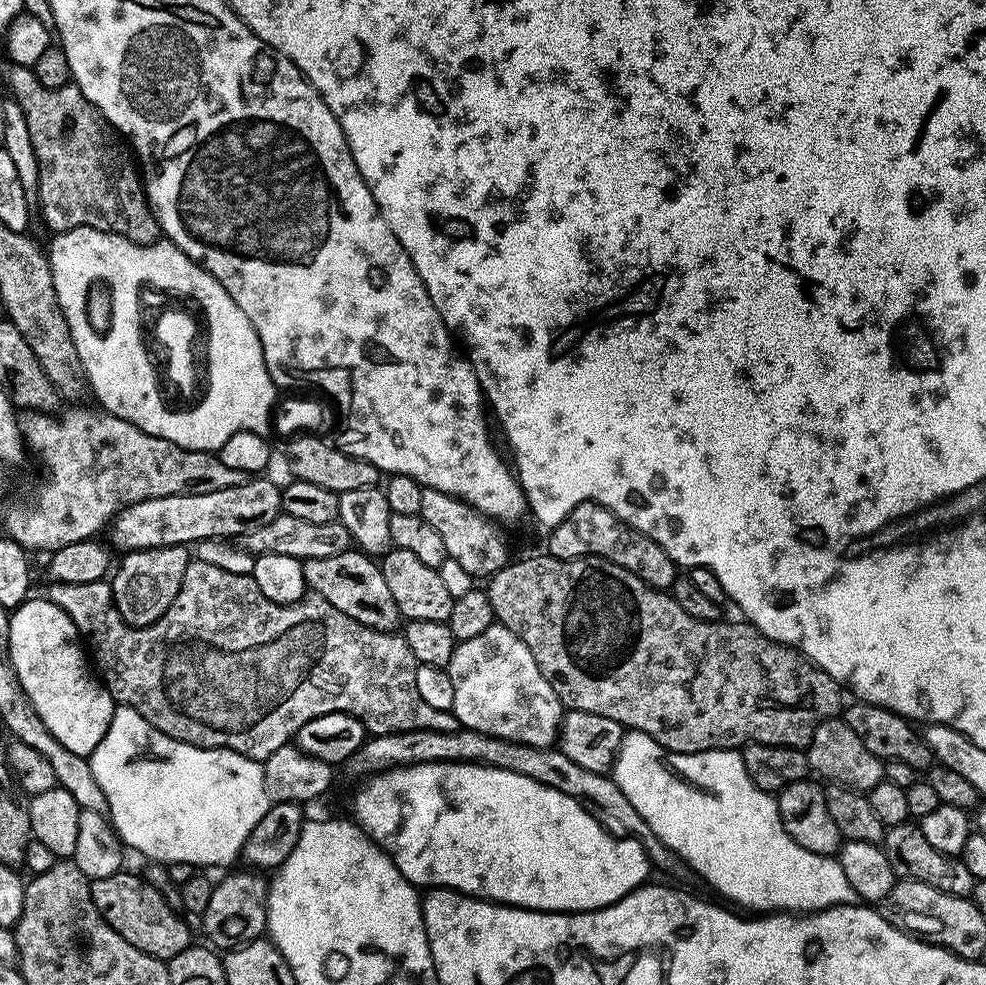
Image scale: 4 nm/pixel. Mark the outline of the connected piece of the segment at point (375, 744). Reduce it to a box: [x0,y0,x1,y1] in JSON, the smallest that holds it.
[346,730,678,868]

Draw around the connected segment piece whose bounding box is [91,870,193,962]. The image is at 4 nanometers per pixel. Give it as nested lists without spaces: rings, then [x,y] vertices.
[[[121,870],[110,874],[110,878],[93,880],[91,885],[94,906],[98,906],[104,921],[115,932],[122,934],[130,946],[138,946],[138,950],[167,962],[182,954],[182,950],[193,943],[192,932],[187,924],[189,921],[175,907],[172,909],[167,898],[142,877]]]

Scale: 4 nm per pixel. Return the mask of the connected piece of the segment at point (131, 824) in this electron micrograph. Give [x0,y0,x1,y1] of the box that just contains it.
[90,706,270,868]

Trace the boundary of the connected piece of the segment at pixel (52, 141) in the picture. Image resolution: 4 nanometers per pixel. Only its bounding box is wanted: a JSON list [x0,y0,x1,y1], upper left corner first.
[8,64,161,244]

